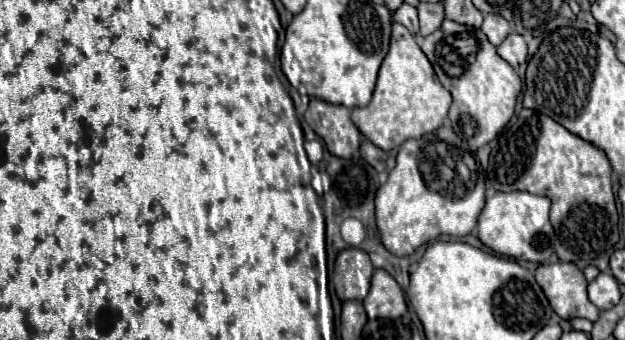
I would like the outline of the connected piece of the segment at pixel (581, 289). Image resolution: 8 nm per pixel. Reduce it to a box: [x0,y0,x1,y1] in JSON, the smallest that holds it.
[535,263,599,321]

